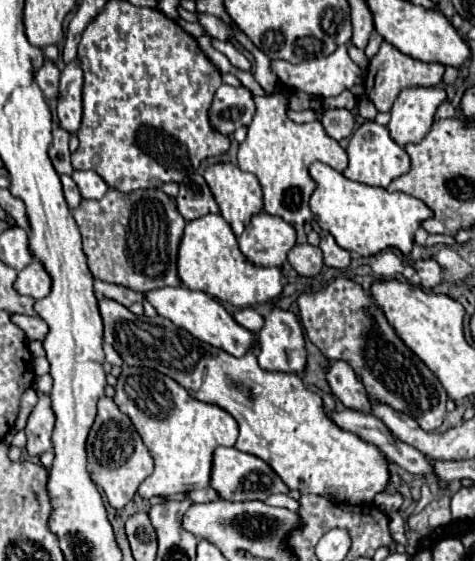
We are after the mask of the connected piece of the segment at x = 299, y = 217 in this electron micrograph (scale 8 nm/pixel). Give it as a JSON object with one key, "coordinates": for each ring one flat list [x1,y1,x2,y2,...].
{"coordinates":[[279,93,271,97,255,97,257,113,247,127,247,139,239,145,239,169,253,173,263,187,263,203,269,215,281,217,287,223,305,223,313,219,309,209,309,197,315,191,315,183,309,177,309,165,321,161,337,171,347,167,347,153,341,145,323,133,319,121,295,123,289,119,285,99]]}

